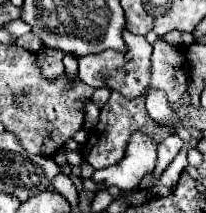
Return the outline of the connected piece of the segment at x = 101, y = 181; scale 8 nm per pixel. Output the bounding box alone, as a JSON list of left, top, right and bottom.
[91,133,157,191]

